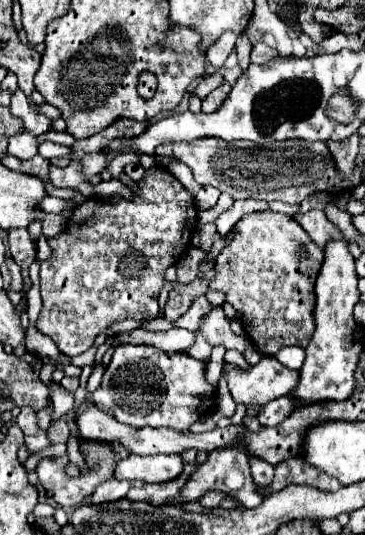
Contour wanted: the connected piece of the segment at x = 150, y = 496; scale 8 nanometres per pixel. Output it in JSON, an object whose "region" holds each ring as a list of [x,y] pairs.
{"region":[[[188,462],[184,464],[184,470],[180,476],[176,476],[174,480],[168,482],[160,482],[160,484],[142,484],[142,486],[134,486],[130,488],[130,492],[126,494],[126,498],[132,500],[146,500],[146,502],[156,502],[166,504],[170,498],[180,496],[180,492],[184,490],[186,482],[192,478],[192,474],[198,470],[198,462]]]}

